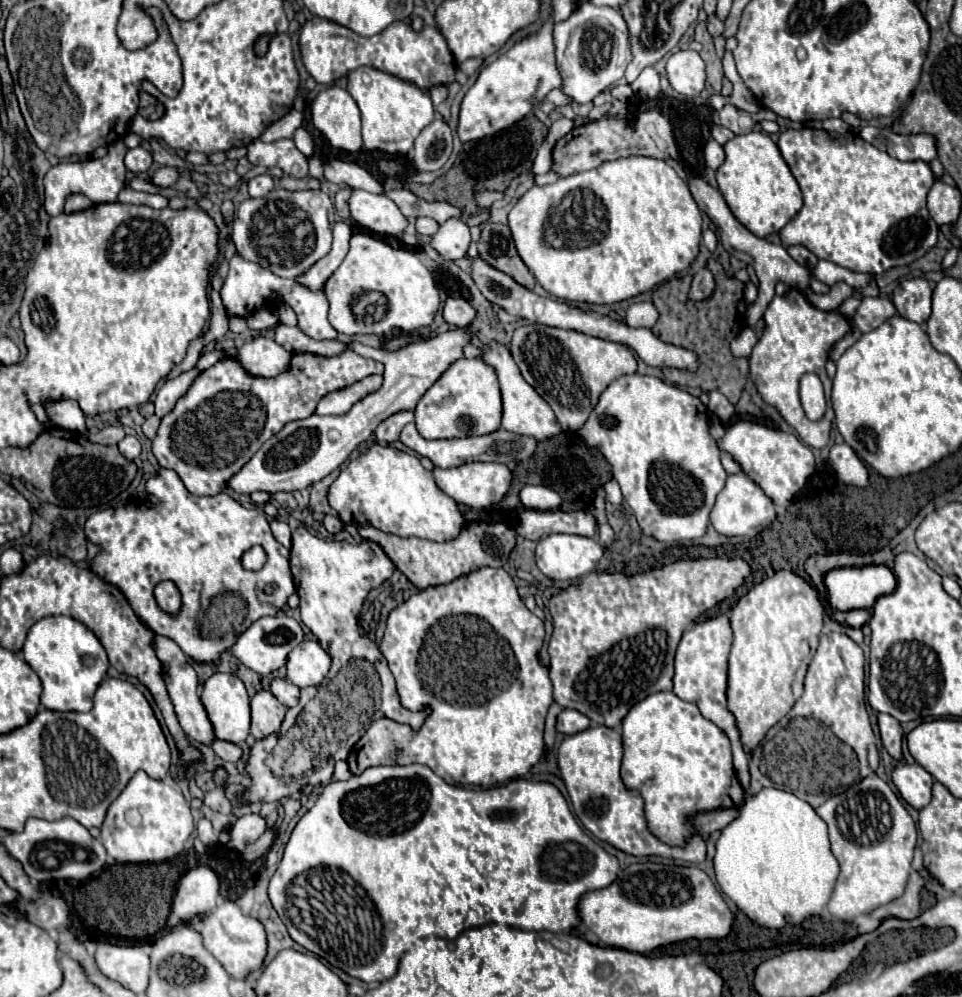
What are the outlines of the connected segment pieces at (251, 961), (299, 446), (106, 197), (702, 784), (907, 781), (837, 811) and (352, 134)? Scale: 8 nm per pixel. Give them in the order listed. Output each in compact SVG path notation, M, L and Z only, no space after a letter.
M225 902L215 912L207 914L203 918L201 934L203 934L205 948L223 964L223 968L227 970L231 978L245 980L245 976L259 970L265 960L267 934L265 934L263 924L257 918L243 914L235 902Z
M469 326L447 330L431 338L425 338L421 342L411 342L409 346L403 346L397 352L383 352L355 340L347 342L349 350L361 356L373 356L375 360L383 362L385 366L383 386L377 392L359 400L343 416L313 414L305 420L295 420L285 424L285 428L273 438L269 438L255 452L255 456L229 480L229 486L239 494L251 494L257 490L275 494L275 492L301 490L311 486L313 482L319 482L321 478L337 470L351 456L351 452L373 434L373 430L381 424L381 420L401 410L413 410L417 406L417 400L427 392L427 388L431 388L439 380L439 376L455 360L463 356L463 348L469 342L471 342Z
M115 140L109 144L109 152L103 158L89 158L89 160L77 160L77 162L59 162L57 166L51 166L49 172L45 174L45 210L49 216L59 216L63 214L63 204L67 194L71 192L81 192L85 194L91 202L101 204L101 202L117 202L119 190L125 186L125 174L127 168L123 164L123 156L129 148L125 146L123 140Z
M657 692L647 696L623 718L621 780L627 790L637 790L641 794L649 832L669 846L685 846L685 842L695 834L691 818L697 812L739 808L745 800L745 790L741 788L733 768L731 742L727 734L711 720L703 718L695 704L681 700L673 692Z
M901 764L891 772L891 780L897 786L901 798L913 808L921 810L931 802L933 776L919 764Z
M867 776L843 794L831 796L815 812L829 826L831 852L839 862L839 878L827 904L831 916L853 920L901 896L911 870L917 828L887 782L879 776Z
M329 86L321 90L311 100L311 118L333 148L361 150L361 112L345 88Z

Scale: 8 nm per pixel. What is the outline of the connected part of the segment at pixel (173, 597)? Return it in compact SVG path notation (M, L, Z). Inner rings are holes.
M161 582L161 584L157 584L157 588L155 588L155 598L157 598L159 606L161 606L165 612L175 614L175 612L179 612L179 608L181 608L181 596L179 596L179 592L177 592L177 588L175 588L173 582Z

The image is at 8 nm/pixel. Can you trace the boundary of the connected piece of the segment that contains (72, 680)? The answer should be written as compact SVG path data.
M49 616L39 620L27 632L23 656L41 678L41 704L45 708L59 712L89 712L93 708L91 698L99 682L105 678L109 660L105 656L105 648L101 648L101 642L93 636L93 632L89 632L89 628L85 628L85 624L71 616Z

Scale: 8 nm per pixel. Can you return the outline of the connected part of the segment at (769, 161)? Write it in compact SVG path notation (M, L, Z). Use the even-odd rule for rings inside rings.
M747 132L723 144L725 162L717 168L717 186L733 216L753 234L765 238L777 234L803 204L801 190L783 160L777 144L765 132Z

